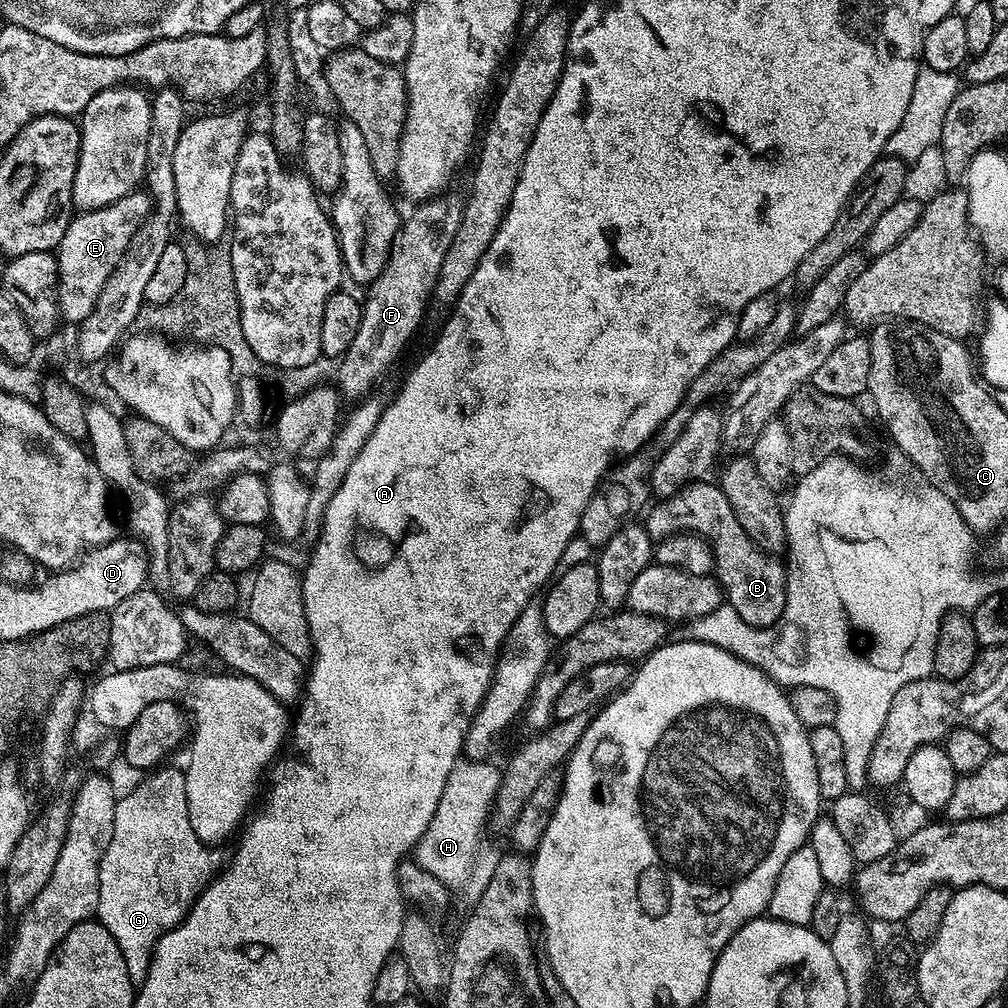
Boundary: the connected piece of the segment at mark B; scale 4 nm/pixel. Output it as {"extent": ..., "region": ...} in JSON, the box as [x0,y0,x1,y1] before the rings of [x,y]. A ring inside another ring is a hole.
{"extent":[646,483,788,628],"region":[[[708,483],[687,484],[673,496],[657,499],[646,512],[648,537],[654,542],[661,542],[677,532],[690,532],[707,538],[715,555],[715,579],[720,581],[732,611],[750,626],[772,628],[779,620],[783,620],[784,607],[788,601],[785,565],[780,565],[770,556],[764,557],[763,550],[759,548],[761,545],[747,536],[746,530],[735,517],[721,485]]]}

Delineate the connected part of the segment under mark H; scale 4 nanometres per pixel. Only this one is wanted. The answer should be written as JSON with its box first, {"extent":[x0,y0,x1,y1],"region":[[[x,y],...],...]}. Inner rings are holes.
{"extent":[414,758,502,902],"region":[[[461,758],[450,770],[450,778],[446,778],[446,786],[442,786],[442,798],[438,798],[438,810],[434,810],[434,818],[430,818],[430,826],[416,843],[414,861],[438,878],[449,890],[457,888],[475,902],[482,894],[488,881],[489,865],[476,864],[476,855],[480,852],[480,839],[484,836],[484,822],[489,820],[500,789],[502,772],[492,762]]]}

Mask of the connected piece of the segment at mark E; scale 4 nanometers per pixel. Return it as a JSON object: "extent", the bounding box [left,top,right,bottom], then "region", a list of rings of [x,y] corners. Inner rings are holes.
{"extent":[54,190,152,326],"region":[[[137,190],[110,206],[73,215],[66,234],[62,234],[60,247],[54,252],[60,275],[56,282],[56,306],[63,323],[78,326],[90,314],[90,310],[94,310],[98,294],[102,294],[102,286],[106,286],[110,274],[120,265],[120,259],[134,234],[151,210],[152,202],[147,191]]]}

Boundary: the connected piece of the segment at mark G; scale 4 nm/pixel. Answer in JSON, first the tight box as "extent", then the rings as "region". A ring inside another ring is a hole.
{"extent":[95,768,218,986],"region":[[[167,768],[153,771],[149,780],[142,781],[133,792],[128,792],[125,796],[123,793],[117,799],[114,834],[110,838],[110,846],[106,846],[106,854],[102,854],[98,870],[98,906],[95,919],[106,926],[114,942],[118,942],[122,958],[126,958],[126,970],[130,970],[130,978],[136,986],[144,983],[157,942],[177,924],[184,923],[188,911],[218,872],[216,860],[212,857],[213,849],[205,846],[190,826],[186,802],[186,782],[189,777],[176,768]]]}

